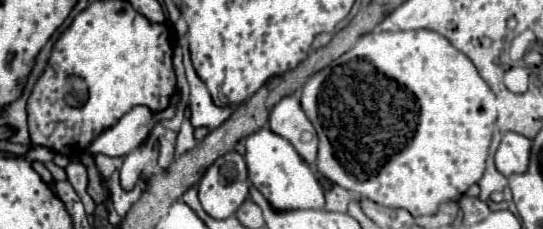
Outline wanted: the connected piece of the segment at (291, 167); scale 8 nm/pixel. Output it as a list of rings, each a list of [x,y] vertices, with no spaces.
[[[267,126],[247,136],[247,154],[245,162],[249,168],[251,184],[261,190],[261,194],[269,200],[275,212],[289,210],[323,210],[325,208],[325,192],[313,174],[313,170],[301,160],[297,150],[285,138],[271,132]]]

